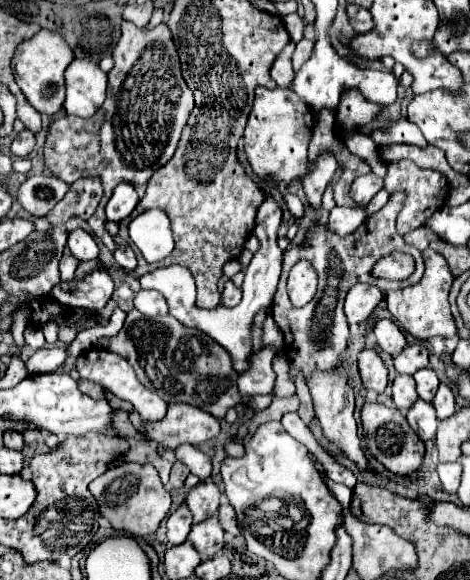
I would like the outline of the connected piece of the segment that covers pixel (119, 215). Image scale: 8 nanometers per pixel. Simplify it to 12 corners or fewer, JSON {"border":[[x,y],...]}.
{"border":[[121,183],[113,191],[107,219],[127,219],[137,207],[133,185]]}

